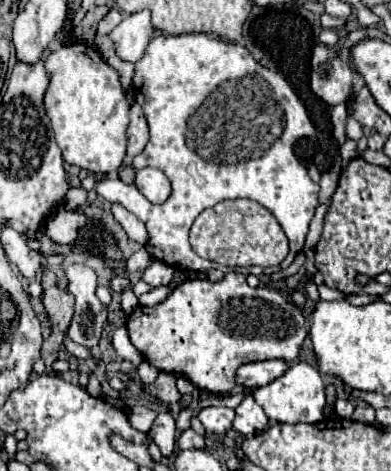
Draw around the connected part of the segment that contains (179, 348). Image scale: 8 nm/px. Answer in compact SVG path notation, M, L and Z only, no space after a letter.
M227 272L225 278L219 282L185 280L157 306L147 308L139 304L127 316L127 330L131 344L157 370L185 376L201 390L213 394L227 394L233 388L237 368L247 362L271 360L271 358L281 358L285 362L297 360L299 348L309 332L309 322L303 316L301 308L285 300L277 290L265 286L251 288L243 274Z

